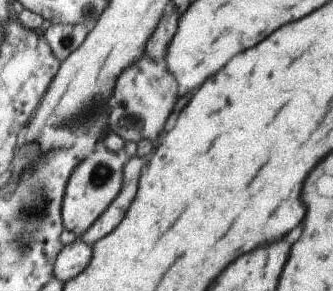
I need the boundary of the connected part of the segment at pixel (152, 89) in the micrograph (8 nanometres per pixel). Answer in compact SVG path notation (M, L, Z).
M145 55L118 79L107 117L109 130L125 142L133 141L137 144L141 139L155 141L165 133L167 119L177 107L177 99L179 99L179 85L175 81L175 74L172 75L169 70L168 63Z

